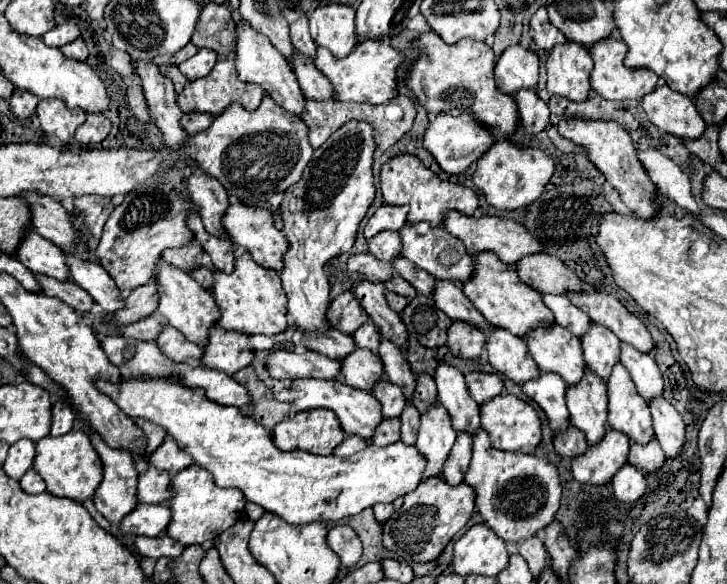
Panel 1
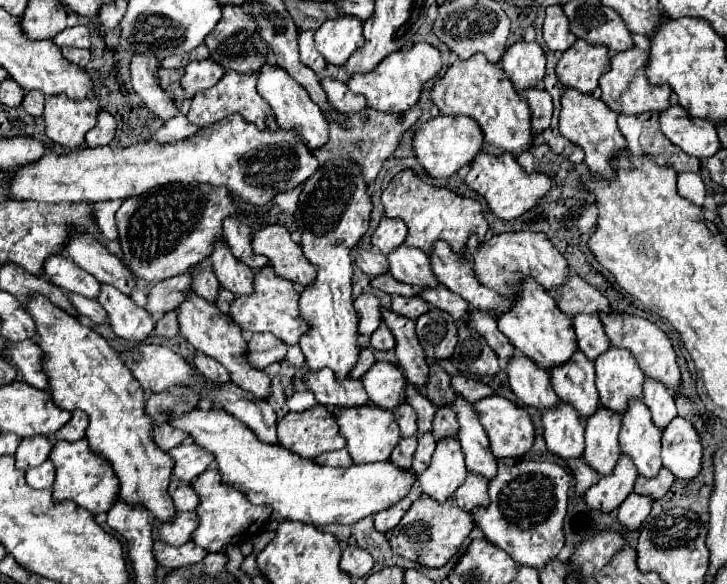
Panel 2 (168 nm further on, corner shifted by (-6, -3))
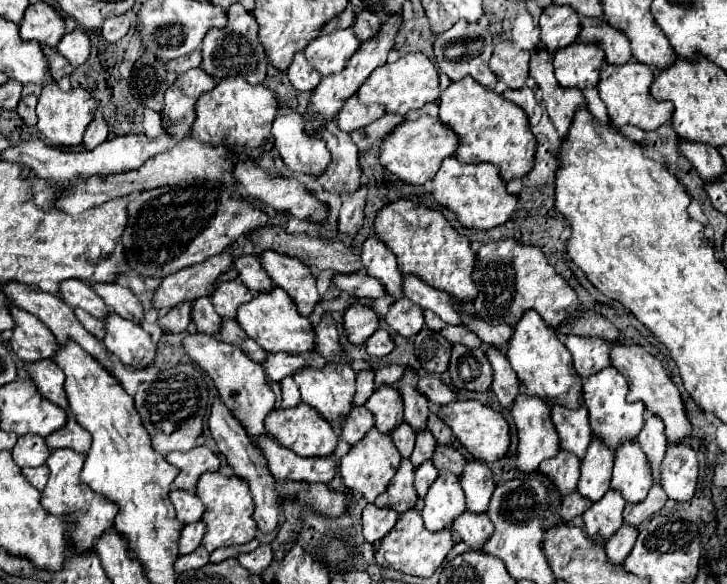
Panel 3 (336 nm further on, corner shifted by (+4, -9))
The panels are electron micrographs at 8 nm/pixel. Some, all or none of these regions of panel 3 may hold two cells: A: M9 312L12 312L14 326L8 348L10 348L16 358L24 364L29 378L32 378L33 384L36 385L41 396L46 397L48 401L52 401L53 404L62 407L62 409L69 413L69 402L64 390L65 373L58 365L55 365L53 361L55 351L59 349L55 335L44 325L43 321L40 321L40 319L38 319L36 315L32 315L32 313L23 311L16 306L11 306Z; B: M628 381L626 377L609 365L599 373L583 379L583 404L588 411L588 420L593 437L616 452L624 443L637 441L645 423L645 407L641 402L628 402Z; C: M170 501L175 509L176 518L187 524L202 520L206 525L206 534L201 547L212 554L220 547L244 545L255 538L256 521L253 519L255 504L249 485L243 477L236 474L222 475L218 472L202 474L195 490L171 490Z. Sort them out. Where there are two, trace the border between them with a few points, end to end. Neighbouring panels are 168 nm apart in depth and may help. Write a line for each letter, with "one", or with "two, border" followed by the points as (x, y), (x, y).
A: two, border (52, 360), (42, 359), (25, 361), (23, 363)
B: one
C: two, border (195, 490), (195, 494), (204, 506), (202, 519)

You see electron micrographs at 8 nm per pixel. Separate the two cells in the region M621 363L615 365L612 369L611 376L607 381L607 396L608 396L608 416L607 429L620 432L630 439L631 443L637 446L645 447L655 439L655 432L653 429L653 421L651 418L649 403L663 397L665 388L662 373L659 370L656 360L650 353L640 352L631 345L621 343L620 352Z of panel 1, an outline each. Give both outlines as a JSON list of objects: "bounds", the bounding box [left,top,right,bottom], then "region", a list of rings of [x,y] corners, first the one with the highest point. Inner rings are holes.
[{"bounds":[620,343,665,403],"region":[[[621,343],[620,359],[628,370],[636,391],[647,403],[663,397],[665,385],[662,373],[650,353],[640,352],[631,345]]]},{"bounds":[607,363,655,447],"region":[[[621,363],[615,365],[611,376],[608,378],[607,396],[607,429],[626,435],[631,443],[641,447],[647,446],[648,443],[651,443],[652,439],[655,439],[649,403],[638,394],[628,370]]]}]

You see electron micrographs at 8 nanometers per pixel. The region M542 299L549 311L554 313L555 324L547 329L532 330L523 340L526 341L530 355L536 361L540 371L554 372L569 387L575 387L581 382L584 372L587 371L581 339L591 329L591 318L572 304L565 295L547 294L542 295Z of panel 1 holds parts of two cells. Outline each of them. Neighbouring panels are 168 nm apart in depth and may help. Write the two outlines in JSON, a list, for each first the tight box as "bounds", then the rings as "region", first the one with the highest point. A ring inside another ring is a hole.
[{"bounds":[542,295,591,339],"region":[[[542,295],[544,304],[554,313],[555,324],[567,328],[578,339],[583,339],[591,329],[591,318],[576,307],[565,295]]]},{"bounds":[523,324,587,387],"region":[[[553,324],[547,329],[536,329],[523,338],[528,345],[530,355],[536,361],[538,369],[544,372],[554,372],[560,376],[569,387],[575,387],[581,382],[583,374],[587,371],[586,361],[584,361],[581,339],[574,336],[567,328],[558,324]]]}]

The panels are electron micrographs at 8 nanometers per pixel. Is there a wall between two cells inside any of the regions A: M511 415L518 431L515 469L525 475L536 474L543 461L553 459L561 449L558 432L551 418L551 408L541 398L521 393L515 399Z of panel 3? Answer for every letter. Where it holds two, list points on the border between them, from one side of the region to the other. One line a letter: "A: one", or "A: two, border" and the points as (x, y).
A: one

